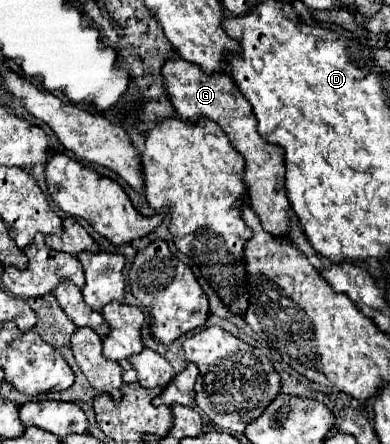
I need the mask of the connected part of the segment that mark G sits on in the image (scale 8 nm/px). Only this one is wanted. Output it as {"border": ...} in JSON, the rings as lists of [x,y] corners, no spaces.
{"border":[[[171,59],[163,67],[163,77],[167,77],[167,93],[169,99],[185,121],[197,123],[201,117],[215,121],[229,137],[231,145],[243,155],[245,159],[245,183],[249,187],[249,203],[251,209],[257,213],[263,229],[273,237],[289,237],[289,199],[285,193],[285,155],[279,145],[267,143],[257,133],[257,119],[251,111],[249,101],[241,95],[237,85],[227,77],[227,73],[203,73],[197,65],[183,61],[183,59]]]}

